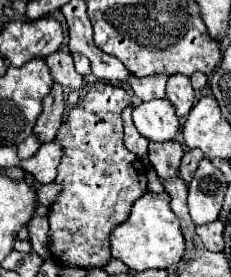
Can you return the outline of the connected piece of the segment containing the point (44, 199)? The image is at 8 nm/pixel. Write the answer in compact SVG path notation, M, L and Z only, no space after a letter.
M27 174L25 178L27 178L27 184L35 188L37 198L39 198L39 202L41 202L43 206L49 206L49 204L57 198L57 194L59 194L59 190L61 190L59 184L39 184L33 174Z

